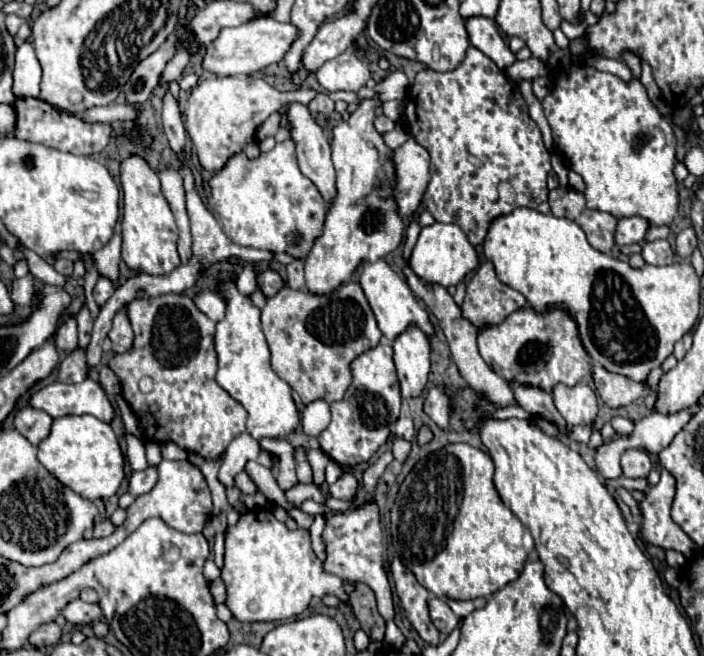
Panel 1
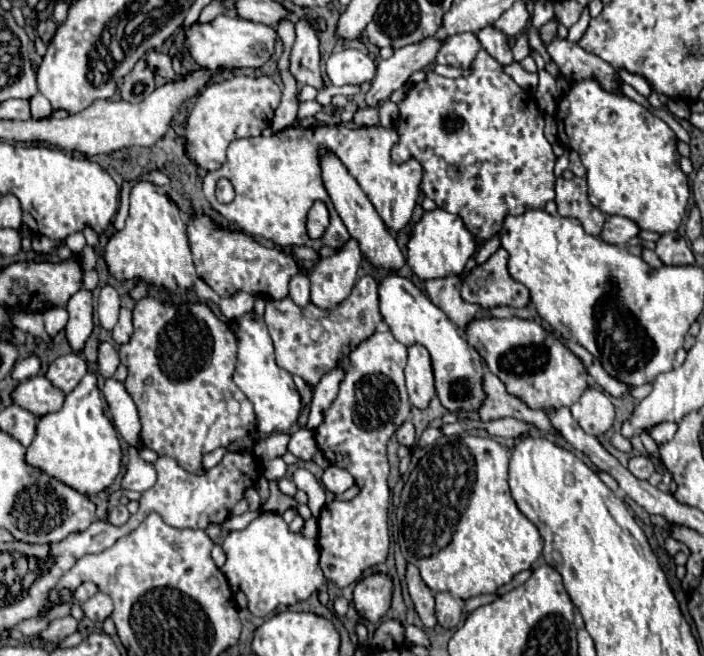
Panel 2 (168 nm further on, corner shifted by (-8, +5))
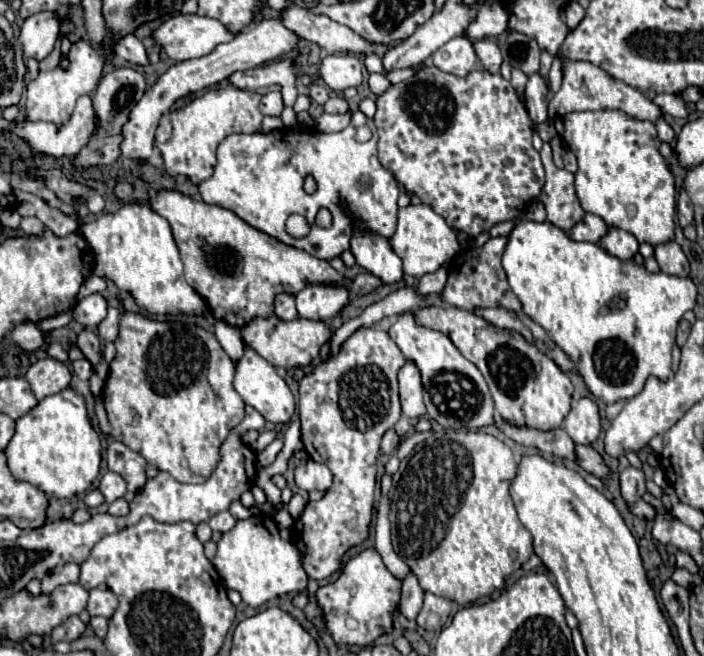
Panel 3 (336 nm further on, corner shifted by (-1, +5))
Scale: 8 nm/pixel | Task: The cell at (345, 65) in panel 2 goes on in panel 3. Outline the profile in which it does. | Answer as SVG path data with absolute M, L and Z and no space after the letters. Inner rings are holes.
M330 54L320 64L320 76L334 92L342 92L350 86L360 86L362 70L362 60L352 54Z

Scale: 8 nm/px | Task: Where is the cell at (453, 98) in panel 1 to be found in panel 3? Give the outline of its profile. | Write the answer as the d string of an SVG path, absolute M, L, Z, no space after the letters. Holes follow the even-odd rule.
M424 66L416 72L414 78L400 82L400 84L394 84L394 86L390 86L390 90L386 94L378 96L376 106L378 106L378 110L374 116L374 124L376 124L378 134L380 134L378 158L380 158L382 166L388 168L396 176L396 180L406 188L406 192L416 194L424 204L432 206L434 212L438 212L446 220L446 224L450 224L450 228L454 228L458 232L466 232L468 236L474 238L482 232L488 232L494 224L522 218L528 204L540 196L540 192L544 188L544 166L540 162L538 150L534 150L534 146L532 146L534 122L530 120L530 116L526 116L526 108L524 108L520 96L514 92L512 84L506 78L502 78L500 74L490 74L486 70L474 70L468 76L460 78L454 74L446 74L446 72L438 70L436 66Z

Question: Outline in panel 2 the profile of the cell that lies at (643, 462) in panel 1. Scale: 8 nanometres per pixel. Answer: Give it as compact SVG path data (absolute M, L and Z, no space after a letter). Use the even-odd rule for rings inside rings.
M631 456L629 472L639 480L649 480L649 476L655 472L655 464L649 456Z

